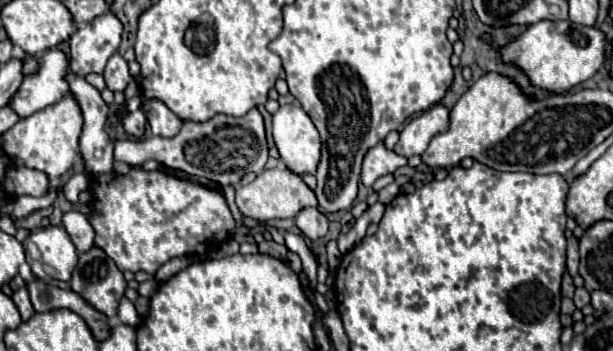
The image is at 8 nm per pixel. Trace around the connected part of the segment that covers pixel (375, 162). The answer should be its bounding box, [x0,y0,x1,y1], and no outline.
[362,142,406,186]

